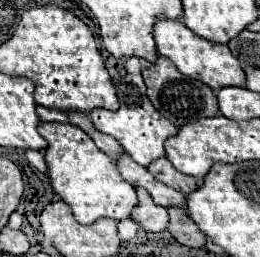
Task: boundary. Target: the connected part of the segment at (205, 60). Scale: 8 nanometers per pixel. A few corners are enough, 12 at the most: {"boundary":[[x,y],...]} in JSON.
{"boundary":[[178,19],[154,25],[158,53],[214,91],[244,87],[228,45]]}

